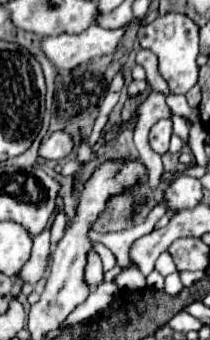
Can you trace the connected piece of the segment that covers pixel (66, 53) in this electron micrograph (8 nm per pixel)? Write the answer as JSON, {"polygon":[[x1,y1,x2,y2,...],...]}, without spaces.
{"polygon":[[91,24,81,34,61,34,53,38,43,38,41,50,47,54,47,58,53,62,55,68,73,70,79,64,85,64,93,58,115,52,115,48,119,46,119,40,123,38,129,26,131,24,109,30,99,24]]}

